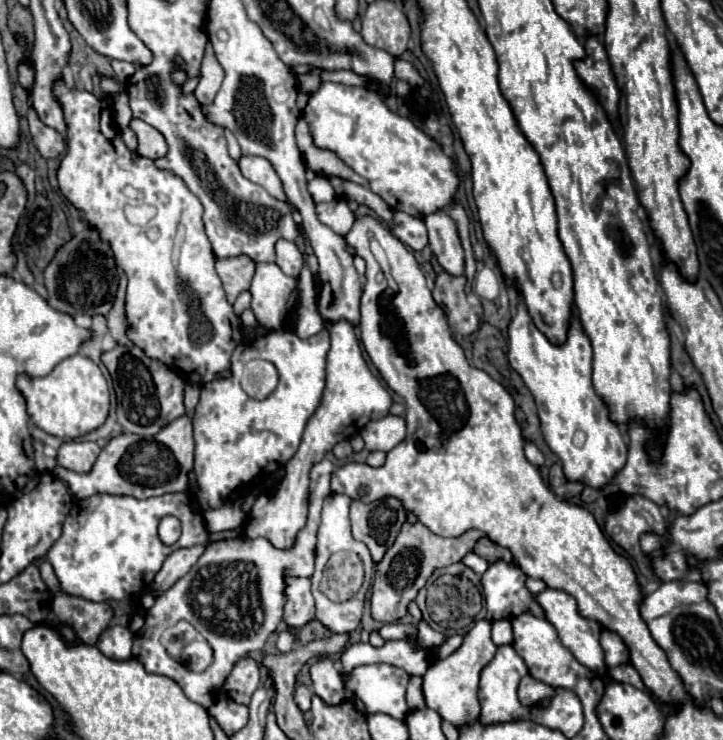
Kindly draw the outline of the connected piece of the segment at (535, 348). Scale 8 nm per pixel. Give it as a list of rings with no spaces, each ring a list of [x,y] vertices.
[[[520,295],[516,309],[516,317],[508,327],[508,361],[512,369],[524,379],[536,401],[542,435],[554,455],[558,455],[558,459],[562,461],[562,469],[568,481],[578,481],[594,489],[604,489],[626,465],[628,445],[624,443],[620,427],[610,421],[604,401],[596,395],[592,387],[590,341],[584,335],[578,319],[574,319],[570,323],[568,341],[564,345],[552,345],[534,327]]]

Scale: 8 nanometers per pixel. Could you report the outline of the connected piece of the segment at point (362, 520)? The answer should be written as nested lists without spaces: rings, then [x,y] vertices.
[[[382,499],[374,503],[352,501],[350,505],[352,535],[366,543],[374,561],[380,561],[386,549],[396,541],[396,535],[406,521],[406,511],[398,499]]]

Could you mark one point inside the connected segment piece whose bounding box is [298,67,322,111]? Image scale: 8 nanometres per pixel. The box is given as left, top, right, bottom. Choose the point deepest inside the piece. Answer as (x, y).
(308, 82)

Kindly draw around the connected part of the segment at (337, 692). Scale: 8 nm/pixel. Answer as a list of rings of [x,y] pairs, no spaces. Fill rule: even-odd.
[[[322,657],[310,667],[310,679],[312,679],[312,691],[318,697],[322,697],[328,705],[336,705],[346,699],[340,671],[330,657]]]

